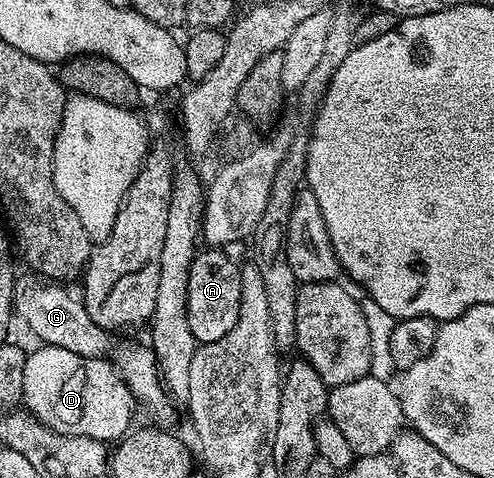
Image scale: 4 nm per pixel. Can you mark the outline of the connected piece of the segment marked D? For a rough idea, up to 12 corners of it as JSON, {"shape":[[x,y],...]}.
{"shape":[[27,352],[25,412],[53,433],[126,436],[134,396],[109,360]]}

